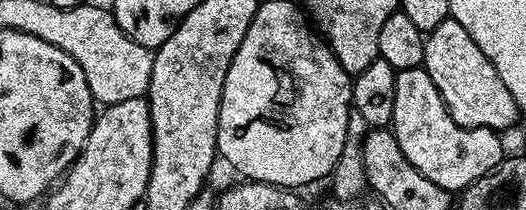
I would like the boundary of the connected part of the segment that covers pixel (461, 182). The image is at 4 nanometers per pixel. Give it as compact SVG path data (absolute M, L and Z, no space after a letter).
M421 66L402 68L396 74L394 114L390 131L396 135L402 154L430 182L459 194L487 172L493 172L505 159L501 133L491 128L464 128L454 122L444 99L434 86L430 74Z

